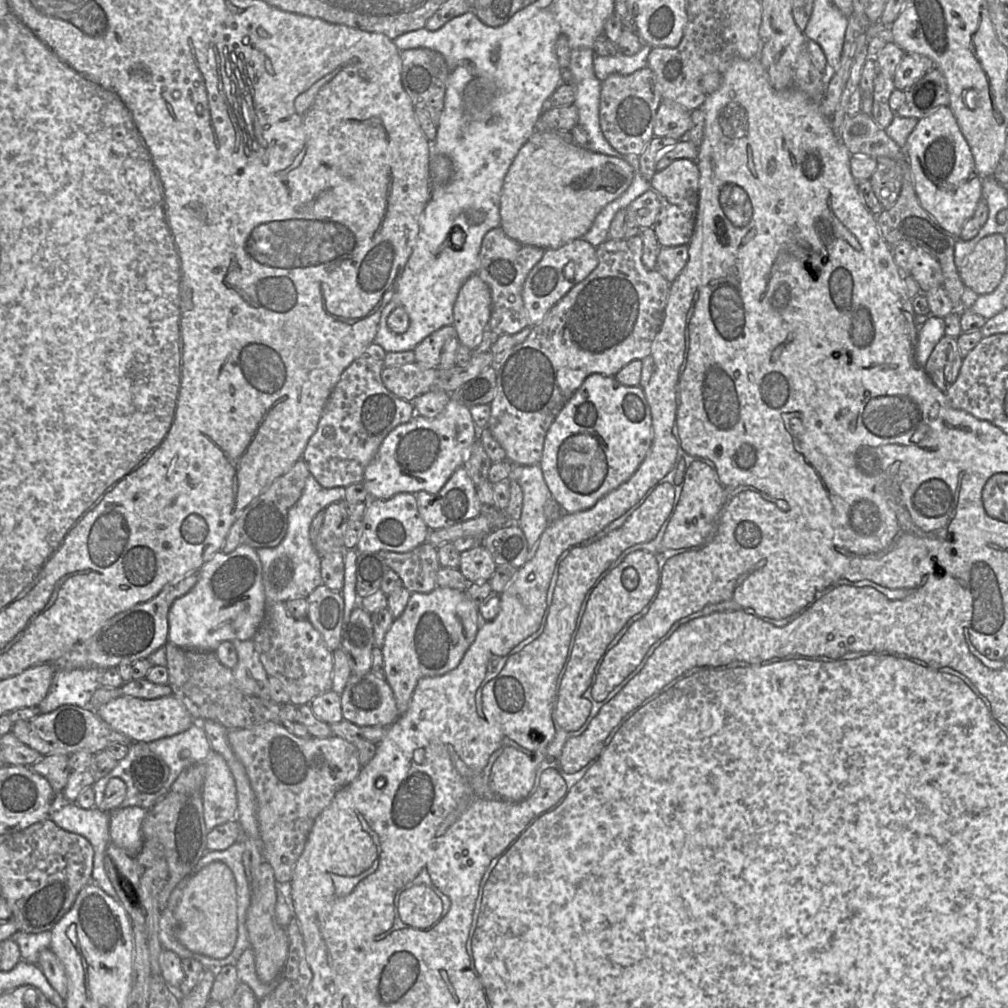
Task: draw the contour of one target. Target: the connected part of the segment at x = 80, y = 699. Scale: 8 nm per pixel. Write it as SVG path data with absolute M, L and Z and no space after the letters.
M97 668L74 669L70 671L55 670L49 691L38 706L40 712L48 713L62 705L76 705L81 708L90 709L90 700L97 688L101 686L98 682L101 671Z

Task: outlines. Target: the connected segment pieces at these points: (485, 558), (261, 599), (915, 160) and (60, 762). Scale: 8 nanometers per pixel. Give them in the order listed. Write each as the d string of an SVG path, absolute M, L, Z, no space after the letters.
M482 546L460 553L458 570L470 582L488 582L496 569L491 554Z
M240 545L230 553L219 551L199 569L193 588L172 603L168 642L186 649L214 651L223 641L252 639L266 608L262 566L255 549Z
M941 106L931 115L918 119L902 149L920 204L941 227L958 237L982 199L982 179L976 170L971 149L949 106Z
M43 755L37 762L32 764L30 768L49 781L55 793L55 797L63 794L71 772L68 755Z

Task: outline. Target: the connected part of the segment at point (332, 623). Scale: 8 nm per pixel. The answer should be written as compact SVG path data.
M321 585L306 598L306 619L321 634L330 650L340 649L341 631L345 619L345 604L340 592Z

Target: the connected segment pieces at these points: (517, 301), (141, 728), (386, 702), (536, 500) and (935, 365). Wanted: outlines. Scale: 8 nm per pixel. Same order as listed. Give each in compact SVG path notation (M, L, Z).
M497 227L486 233L479 253L480 279L487 285L491 296L491 316L488 330L495 335L514 335L529 325L522 299L525 279L531 269L542 259L545 250L535 246L523 245Z
M173 695L157 699L120 696L97 709L96 714L113 730L134 742L152 742L188 730L195 721L184 705Z
M352 673L340 693L343 719L357 726L389 727L398 717L392 688L383 673Z
M512 465L511 479L522 489L522 512L516 524L523 531L533 555L549 525L545 507L552 496L539 465Z
M944 335L930 354L924 370L932 382L945 392L949 385L957 379L962 359L956 338Z

